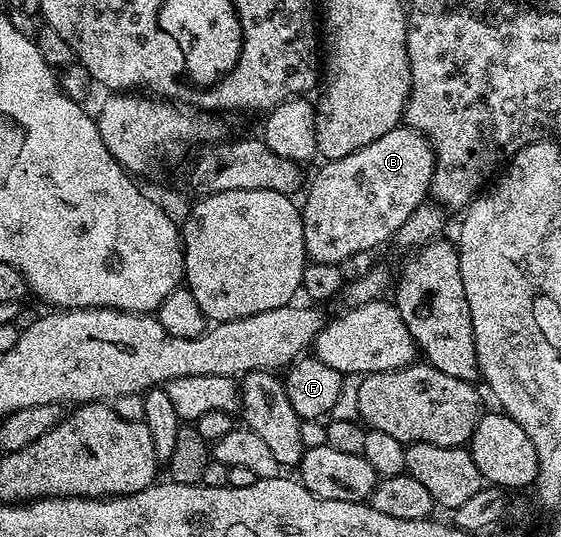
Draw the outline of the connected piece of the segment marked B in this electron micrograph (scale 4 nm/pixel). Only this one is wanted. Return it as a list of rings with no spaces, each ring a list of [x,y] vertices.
[[[398,125],[379,141],[371,141],[363,149],[355,153],[347,153],[347,157],[331,159],[320,164],[317,176],[308,180],[307,190],[304,192],[305,203],[301,207],[303,221],[303,241],[305,254],[315,263],[336,263],[340,265],[351,253],[373,251],[380,243],[385,243],[396,236],[397,230],[419,209],[419,205],[426,202],[429,195],[429,185],[435,169],[433,146],[423,135],[411,127]]]

